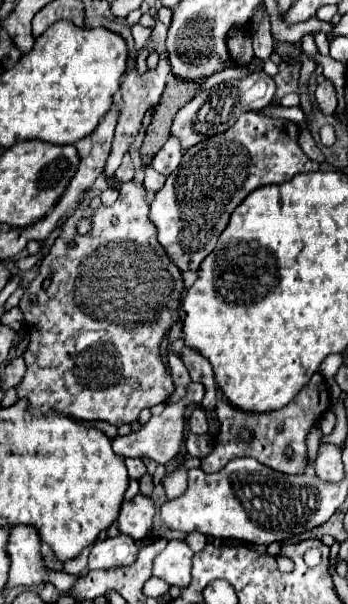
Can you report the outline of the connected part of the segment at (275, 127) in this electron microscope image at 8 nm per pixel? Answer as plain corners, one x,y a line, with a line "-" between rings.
250,111
242,113
242,117
236,121
234,127
228,131
208,137
206,141
200,141
198,145
186,149
182,163
174,173
166,177
164,187
156,193
152,205
150,205
150,221
158,229
158,241
168,251
170,259
182,269
198,269
200,263
212,253
216,247
218,237
226,229
232,211
258,187
272,185
272,183
286,183
294,175
318,171
320,163
306,157
306,153
300,149
300,127
294,121
286,119
274,119
264,115
264,111

